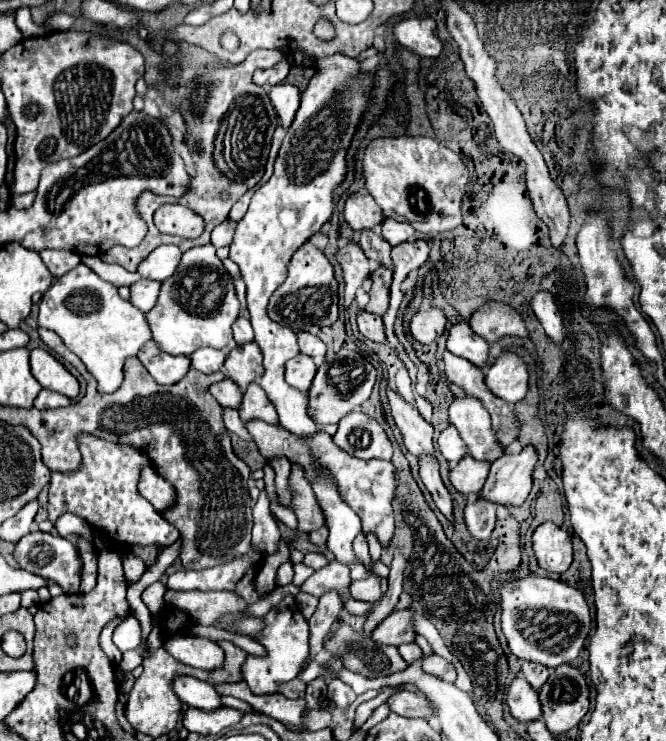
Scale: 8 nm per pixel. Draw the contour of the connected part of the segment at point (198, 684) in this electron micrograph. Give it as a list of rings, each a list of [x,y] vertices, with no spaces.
[[[176,676],[172,680],[172,690],[184,704],[194,708],[212,710],[222,706],[220,696],[214,692],[214,688],[208,682],[192,678],[192,676]]]

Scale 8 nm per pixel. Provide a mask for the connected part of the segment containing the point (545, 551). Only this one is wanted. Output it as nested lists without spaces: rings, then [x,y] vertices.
[[[544,522],[534,530],[532,550],[538,566],[546,572],[564,574],[572,564],[570,534],[552,522]]]

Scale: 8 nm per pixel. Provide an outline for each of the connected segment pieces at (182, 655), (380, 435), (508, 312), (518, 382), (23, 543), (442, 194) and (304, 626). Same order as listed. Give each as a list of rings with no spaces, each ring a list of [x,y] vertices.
[[[176,634],[176,636],[164,638],[162,648],[170,656],[174,656],[178,662],[200,668],[200,670],[212,672],[224,664],[222,648],[208,638],[194,638],[194,636]]]
[[[352,410],[338,422],[334,444],[360,460],[390,460],[392,444],[382,426],[360,410]]]
[[[486,302],[470,318],[470,328],[490,346],[504,336],[526,338],[526,328],[518,310],[504,302]]]
[[[502,352],[486,370],[484,378],[488,390],[508,404],[516,404],[526,396],[528,372],[526,364],[512,352]]]
[[[32,530],[30,534],[26,534],[24,538],[18,540],[16,550],[14,550],[14,558],[16,558],[16,562],[22,570],[60,584],[66,594],[76,594],[78,592],[82,562],[80,562],[78,552],[76,552],[74,544],[70,540],[66,540],[62,536],[56,536],[56,534],[46,534],[46,532],[40,532],[40,530]]]
[[[398,136],[376,138],[364,152],[364,182],[374,196],[384,216],[414,222],[424,234],[440,234],[456,228],[462,222],[460,206],[466,192],[468,170],[462,170],[462,160],[452,150],[444,150],[430,136]]]
[[[284,596],[280,606],[274,606],[266,616],[262,616],[264,628],[252,636],[264,646],[264,656],[246,654],[242,664],[242,678],[248,682],[254,694],[274,694],[278,692],[278,682],[288,682],[308,664],[310,658],[310,628],[302,612],[296,606],[294,596]]]

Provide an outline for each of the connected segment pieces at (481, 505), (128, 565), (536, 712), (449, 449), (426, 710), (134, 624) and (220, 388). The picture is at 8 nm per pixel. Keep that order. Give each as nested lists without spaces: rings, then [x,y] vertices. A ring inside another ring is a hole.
[[[480,498],[474,502],[468,502],[464,508],[464,520],[470,536],[474,540],[486,542],[496,522],[496,504],[488,504],[486,500],[480,500]]]
[[[134,554],[132,556],[120,556],[122,558],[122,564],[124,564],[124,574],[128,578],[130,584],[136,584],[140,582],[142,574],[146,572],[146,566],[142,560],[138,560]]]
[[[516,676],[512,680],[512,684],[508,688],[506,704],[512,712],[512,716],[520,722],[536,720],[536,718],[542,716],[540,702],[538,702],[538,692],[522,676]]]
[[[448,426],[440,436],[438,436],[438,448],[440,448],[440,454],[446,458],[446,462],[450,466],[454,466],[468,450],[466,446],[462,444],[462,438],[460,434],[456,432],[456,428]]]
[[[408,690],[392,694],[386,700],[386,704],[390,706],[392,712],[396,712],[400,716],[406,716],[406,718],[430,718],[432,716],[430,704],[424,700],[424,696],[408,692]]]
[[[128,616],[116,630],[114,630],[114,644],[120,652],[132,650],[140,646],[140,624],[134,616]]]
[[[230,378],[212,384],[210,394],[216,396],[216,400],[220,400],[222,406],[232,406],[232,408],[238,408],[240,406],[240,400],[242,400],[240,386],[234,380],[230,380]]]

